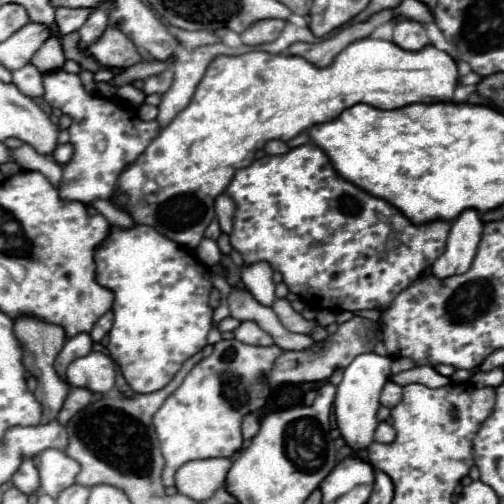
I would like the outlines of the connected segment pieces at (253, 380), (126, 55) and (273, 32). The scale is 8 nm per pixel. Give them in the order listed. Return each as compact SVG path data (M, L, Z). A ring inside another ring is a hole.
M236 339L218 341L214 345L214 351L198 361L196 367L184 377L182 385L164 401L164 405L154 415L156 435L166 459L162 473L166 487L174 485L174 473L186 461L232 457L242 449L242 419L244 415L256 413L266 405L272 391L266 377L280 353L282 349L278 349L276 345L256 347L240 343Z
M114 25L106 27L104 35L88 47L88 53L104 69L132 67L144 61L144 55L140 53L140 49L124 33L118 33Z
M266 19L266 21L258 21L252 27L248 27L242 33L242 43L244 45L264 45L270 43L274 39L278 39L278 35L282 33L286 21L280 19Z

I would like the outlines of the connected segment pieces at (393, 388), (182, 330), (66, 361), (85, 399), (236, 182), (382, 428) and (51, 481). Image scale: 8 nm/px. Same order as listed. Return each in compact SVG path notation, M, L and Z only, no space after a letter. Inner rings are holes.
M386 383L382 389L382 397L380 403L388 409L392 409L394 405L398 405L398 401L402 401L402 387L396 383Z
M112 225L106 241L102 241L94 251L94 261L96 281L114 293L114 323L108 333L110 357L120 367L134 393L154 393L170 383L188 357L206 347L206 335L212 325L212 307L208 305L208 297L214 285L210 273L186 247L162 237L162 233L148 225L134 225L130 229Z
M80 333L78 337L68 339L66 345L62 347L62 353L58 353L56 357L56 371L60 373L60 377L64 379L64 371L70 365L70 361L84 357L90 351L92 351L92 339L88 337L88 333Z
M72 389L66 397L66 403L58 415L58 421L62 425L66 425L70 421L70 417L74 417L74 413L86 409L86 405L90 405L92 401L92 393L88 389Z
M314 143L290 149L284 155L260 157L252 165L238 169L226 187L226 193L236 201L230 245L242 255L244 265L248 267L260 261L270 263L282 273L290 293L298 295L312 309L320 305L352 313L366 309L386 311L394 297L410 287L442 255L450 231L448 221L424 225L410 223L388 201L342 179L326 153Z
M380 423L378 427L376 427L376 433L374 433L374 441L378 441L378 443L392 443L394 441L394 437L396 437L396 433L394 433L394 429L392 429L392 425L390 423Z
M46 449L40 453L40 485L42 491L50 497L58 497L62 489L68 489L76 483L80 465L66 457L64 451L58 449Z

